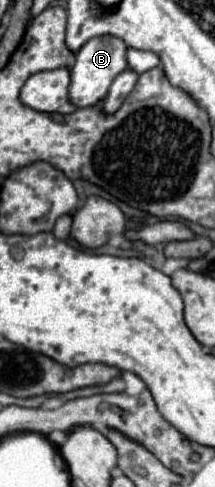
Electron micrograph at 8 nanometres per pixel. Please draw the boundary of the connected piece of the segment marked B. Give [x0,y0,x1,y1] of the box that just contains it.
[68,35,128,109]

